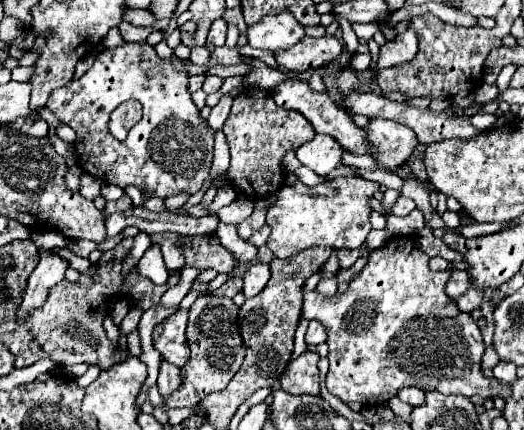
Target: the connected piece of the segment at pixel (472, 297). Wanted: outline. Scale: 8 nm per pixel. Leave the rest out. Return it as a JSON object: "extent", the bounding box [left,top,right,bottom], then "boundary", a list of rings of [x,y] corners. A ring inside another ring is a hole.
{"extent":[454,289,484,313],"boundary":[[[468,289],[464,295],[460,295],[458,299],[454,299],[454,305],[456,305],[458,311],[462,311],[462,313],[472,313],[474,309],[480,309],[480,307],[482,307],[482,301],[484,301],[482,291],[478,291],[478,289]]]}

